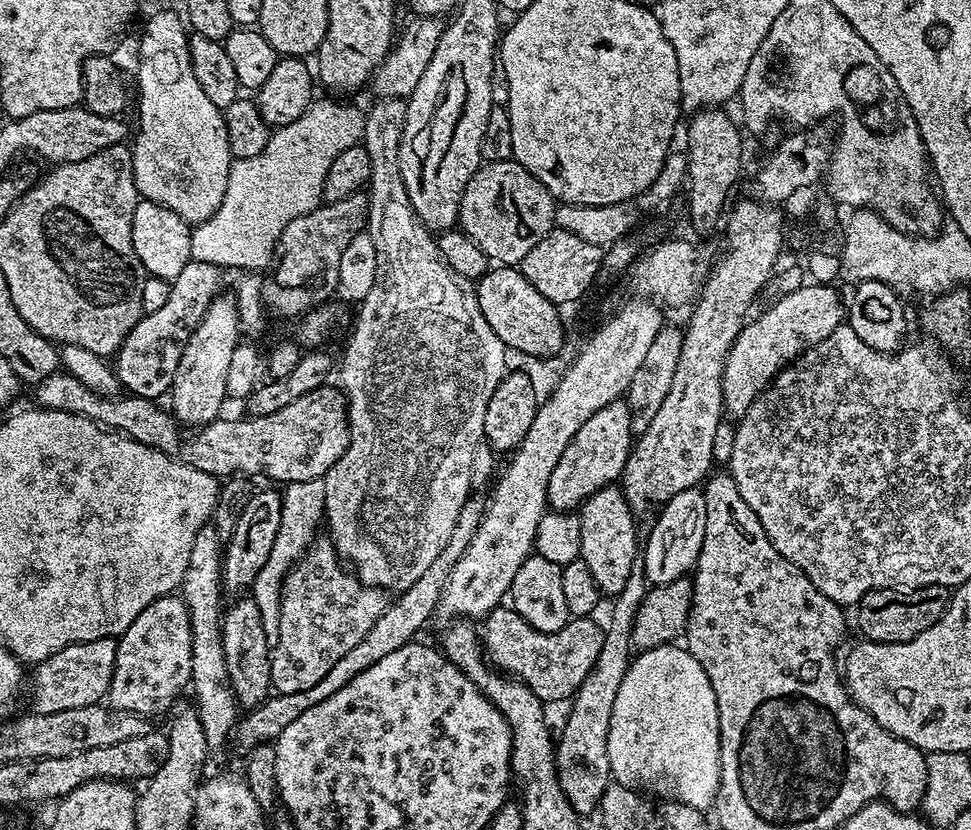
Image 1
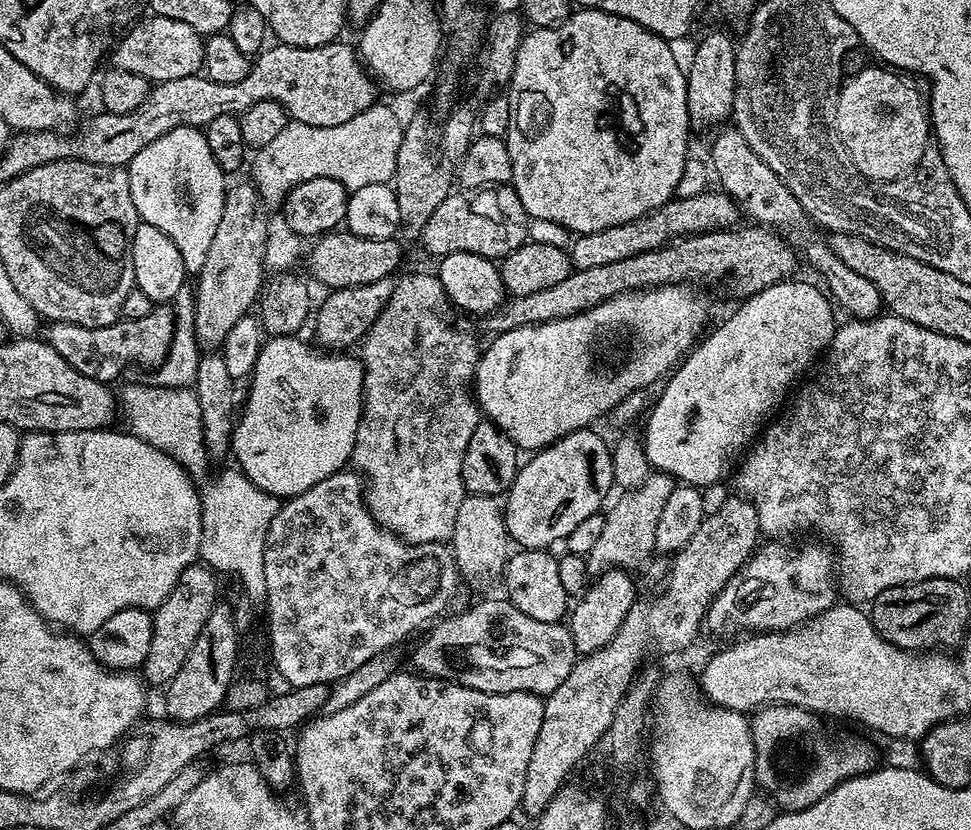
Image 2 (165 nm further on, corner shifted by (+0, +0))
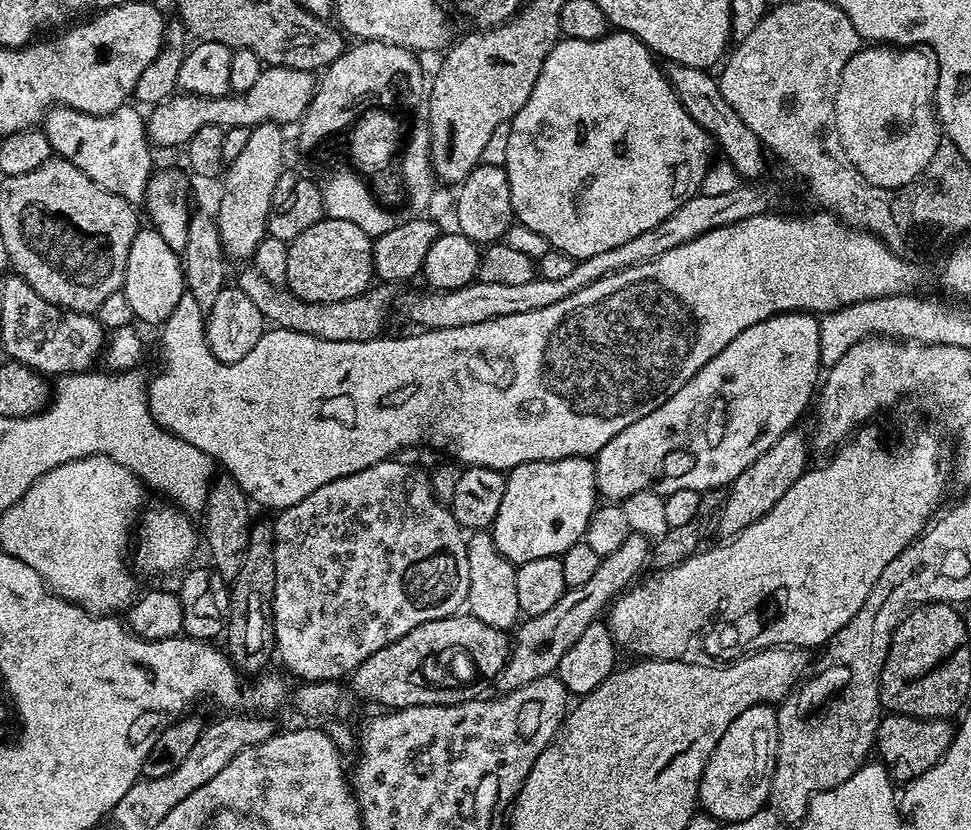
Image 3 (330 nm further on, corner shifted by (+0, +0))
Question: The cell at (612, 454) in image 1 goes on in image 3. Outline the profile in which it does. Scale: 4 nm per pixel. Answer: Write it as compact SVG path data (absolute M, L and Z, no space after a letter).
M567 456L557 460L531 460L519 464L507 473L506 494L502 494L502 506L494 518L490 533L497 549L515 566L534 558L563 556L570 546L584 538L588 523L598 507L596 490L596 465L587 456Z

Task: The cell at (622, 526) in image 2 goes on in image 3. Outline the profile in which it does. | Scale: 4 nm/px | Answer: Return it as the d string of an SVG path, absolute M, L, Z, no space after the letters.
M637 534L628 536L626 542L622 542L622 546L614 554L601 559L598 571L590 577L586 586L568 589L562 594L562 598L558 598L558 602L554 602L554 606L550 606L550 610L546 610L546 614L527 617L515 629L514 645L511 647L508 663L494 681L495 691L500 694L513 692L538 678L553 675L556 667L562 662L562 657L566 655L566 650L570 650L570 646L574 646L574 642L582 638L586 626L601 619L602 613L612 601L627 591L633 581L641 575L639 572L649 560L649 538Z

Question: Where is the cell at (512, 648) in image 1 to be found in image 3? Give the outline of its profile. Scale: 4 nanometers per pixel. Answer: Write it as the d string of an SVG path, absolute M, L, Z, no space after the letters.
M457 614L438 618L434 622L422 622L422 626L414 626L410 634L370 654L370 658L363 660L350 673L352 694L361 701L369 700L372 704L381 704L381 709L384 710L423 704L461 704L467 700L475 700L478 692L472 688L451 688L448 684L439 688L428 681L428 675L432 672L431 664L437 664L440 668L448 668L451 664L456 668L463 666L462 657L456 656L452 660L451 654L448 653L451 648L457 648L462 655L468 656L473 670L482 679L492 682L508 663L510 636L507 631L487 625L471 614Z

